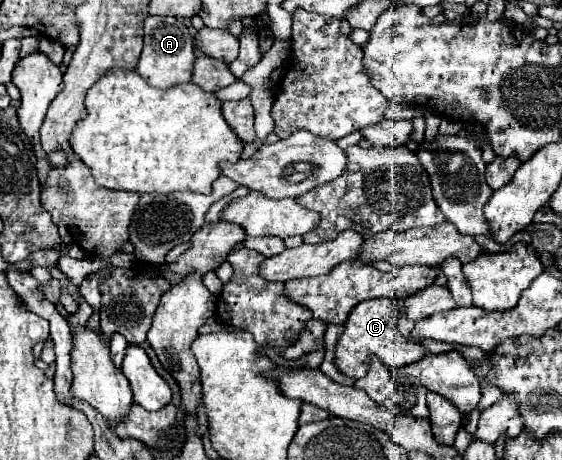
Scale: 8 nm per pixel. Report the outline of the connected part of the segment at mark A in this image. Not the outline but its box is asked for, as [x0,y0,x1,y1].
[136,16,196,88]

